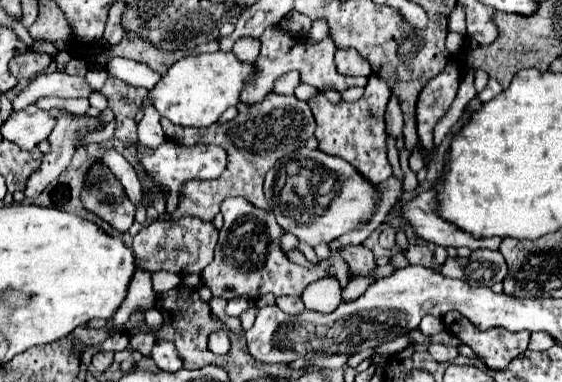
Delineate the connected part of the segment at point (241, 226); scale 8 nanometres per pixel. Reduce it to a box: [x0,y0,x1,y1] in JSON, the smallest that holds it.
[200,197,358,301]

